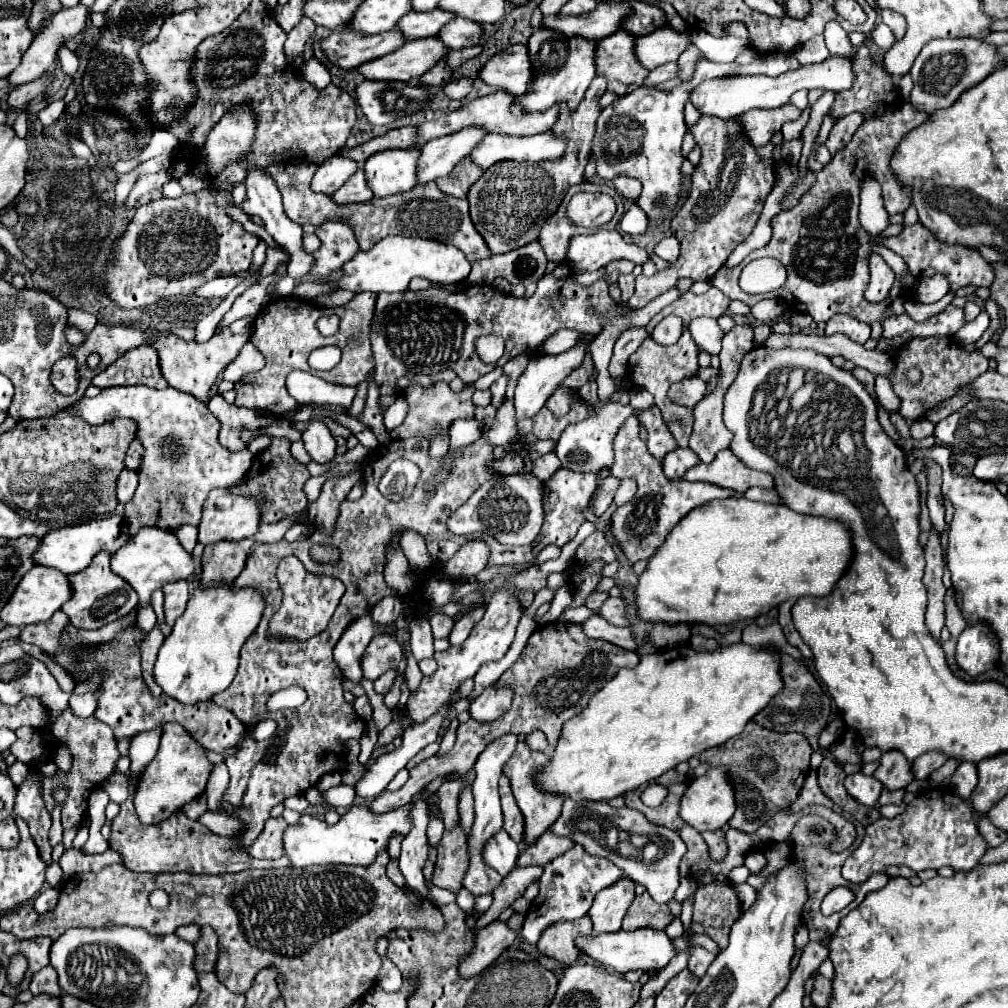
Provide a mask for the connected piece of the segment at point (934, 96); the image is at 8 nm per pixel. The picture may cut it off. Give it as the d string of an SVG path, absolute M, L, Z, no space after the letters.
M979 38L931 40L917 54L909 70L915 84L911 92L911 104L915 106L915 110L923 110L927 114L949 108L965 90L985 80L987 74L991 74L995 66L1003 66L1003 62L1005 60L997 56L995 46L989 46Z

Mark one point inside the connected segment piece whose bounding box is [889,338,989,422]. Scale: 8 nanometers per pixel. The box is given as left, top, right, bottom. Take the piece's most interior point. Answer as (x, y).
(946, 367)

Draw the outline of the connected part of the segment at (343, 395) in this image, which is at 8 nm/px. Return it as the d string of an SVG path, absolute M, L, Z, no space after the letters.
M294 370L287 376L287 392L301 404L301 406L341 406L349 410L355 386L331 384L321 378L300 370Z

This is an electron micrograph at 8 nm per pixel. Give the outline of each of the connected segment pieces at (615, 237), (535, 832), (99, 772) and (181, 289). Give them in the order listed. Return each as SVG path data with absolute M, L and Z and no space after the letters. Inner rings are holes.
M597 230L591 236L575 236L575 238L571 238L569 248L567 248L567 262L573 272L593 272L593 270L599 270L599 268L607 266L609 262L621 260L621 258L633 260L635 264L643 264L643 262L647 262L649 256L637 244L627 244L617 230Z
M517 742L517 748L515 752L511 754L511 758L505 762L503 766L503 772L511 778L511 786L513 786L513 794L515 794L515 800L517 800L517 806L521 808L523 816L525 816L525 834L523 834L523 842L525 842L525 848L531 846L543 832L547 832L555 818L559 818L559 810L563 806L563 798L561 796L549 796L549 794L543 794L541 790L537 790L535 782L533 782L533 774L535 770L545 764L549 760L549 756L545 756L543 752L535 752L531 750L525 742Z
M65 710L65 714L55 722L55 726L51 726L53 744L59 744L63 738L67 738L67 746L73 752L73 770L67 774L59 770L55 778L41 776L41 782L43 782L43 798L47 804L47 810L55 808L55 800L53 800L55 788L67 788L69 790L67 800L63 804L63 828L71 828L83 820L83 816L87 812L89 794L95 788L99 788L99 784L103 784L105 778L109 778L113 774L119 752L117 752L117 740L113 736L113 730L107 724L99 722L95 716L77 718L71 714L71 710Z
M201 190L179 198L159 198L137 208L135 218L113 246L113 258L99 286L119 308L139 308L163 298L193 294L195 288L213 280L219 272L245 272L253 262L257 236L233 222L225 206L231 204L227 190Z

